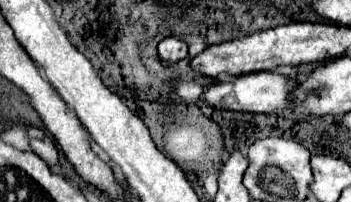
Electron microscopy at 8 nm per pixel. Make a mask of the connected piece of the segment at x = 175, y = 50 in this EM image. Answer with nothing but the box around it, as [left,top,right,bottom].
[158,37,188,67]

